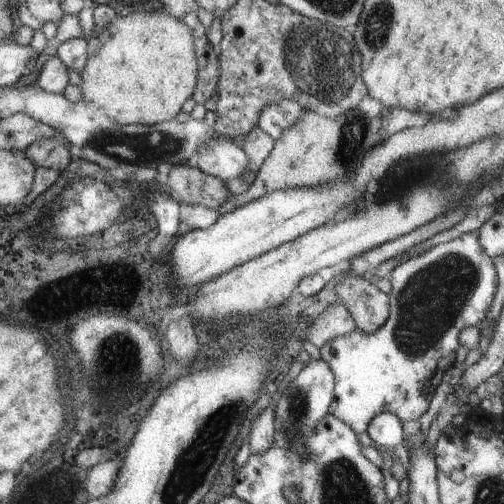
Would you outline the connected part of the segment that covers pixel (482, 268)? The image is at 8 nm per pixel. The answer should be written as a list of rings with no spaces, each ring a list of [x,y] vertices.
[[[471,231],[462,234],[460,238],[456,238],[446,243],[440,243],[433,247],[430,247],[425,253],[412,257],[411,259],[406,259],[403,263],[400,263],[397,267],[390,273],[390,282],[392,285],[392,290],[389,293],[390,301],[390,314],[388,320],[380,327],[376,332],[365,333],[360,329],[345,334],[344,336],[339,336],[329,340],[324,346],[321,346],[321,358],[324,359],[332,369],[335,374],[335,385],[333,388],[333,399],[331,405],[329,406],[329,414],[340,419],[344,424],[354,429],[354,432],[358,435],[358,441],[362,446],[375,446],[374,441],[370,438],[367,433],[368,425],[370,421],[380,413],[392,413],[396,415],[403,423],[408,422],[408,420],[417,420],[428,410],[428,405],[436,392],[436,388],[442,380],[444,373],[451,368],[456,362],[456,352],[460,348],[460,343],[458,341],[458,336],[464,328],[468,326],[478,325],[483,322],[486,318],[488,309],[492,304],[494,293],[497,291],[498,286],[498,275],[493,263],[493,258],[490,258],[484,249],[480,246],[477,231]]]

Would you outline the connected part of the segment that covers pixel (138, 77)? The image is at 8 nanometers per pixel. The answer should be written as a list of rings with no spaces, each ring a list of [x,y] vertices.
[[[162,11],[135,12],[123,17],[116,15],[106,26],[95,26],[92,36],[87,40],[87,63],[80,73],[83,80],[80,88],[85,101],[94,103],[95,106],[100,107],[112,120],[119,122],[121,125],[137,124],[152,126],[164,121],[172,121],[182,111],[182,105],[188,98],[191,98],[191,94],[194,92],[198,80],[198,69],[195,44],[190,27],[181,20],[178,20],[174,15]]]

